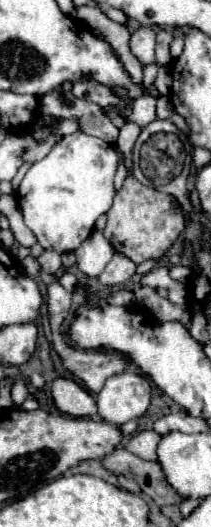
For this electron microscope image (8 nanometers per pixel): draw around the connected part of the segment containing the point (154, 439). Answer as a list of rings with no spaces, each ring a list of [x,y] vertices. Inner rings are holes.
[[[143,430],[143,432],[137,432],[135,436],[129,438],[127,442],[127,450],[135,456],[139,456],[141,460],[155,460],[155,448],[159,444],[161,436],[153,430]]]

